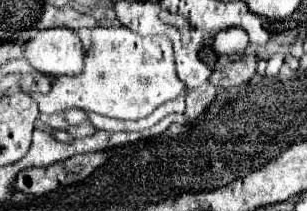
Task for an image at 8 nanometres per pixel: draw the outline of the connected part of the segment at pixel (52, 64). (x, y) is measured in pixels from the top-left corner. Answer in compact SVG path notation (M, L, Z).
M69 28L41 30L25 44L29 64L51 78L61 74L77 74L83 68L85 50L77 34Z

